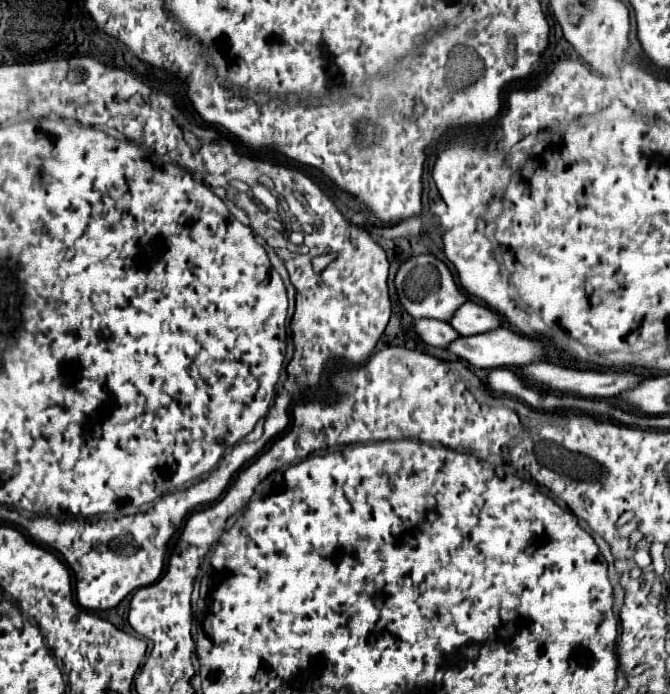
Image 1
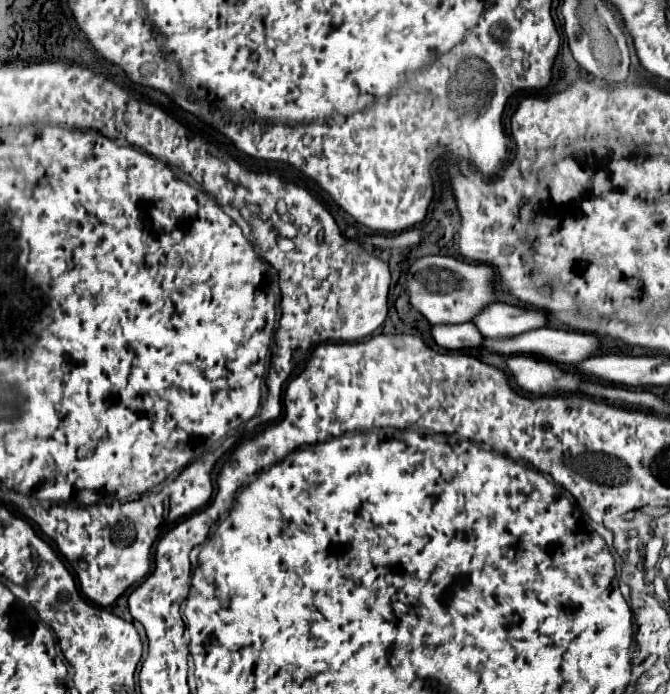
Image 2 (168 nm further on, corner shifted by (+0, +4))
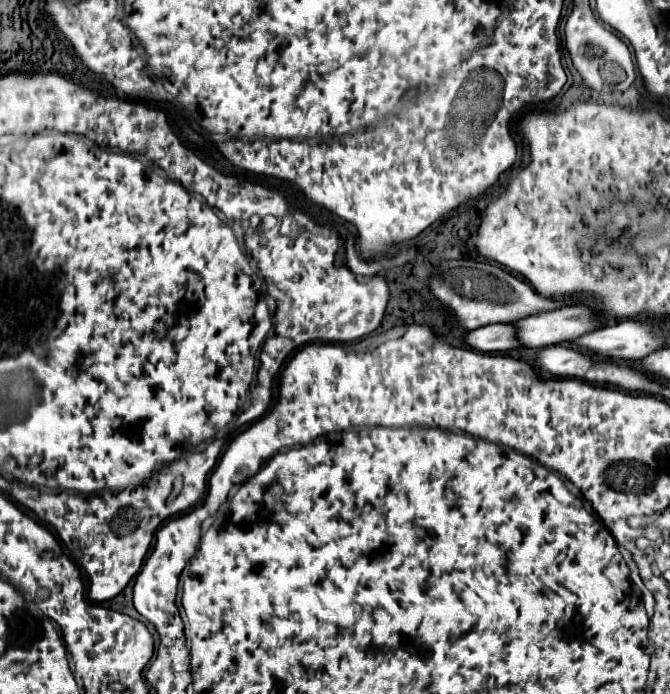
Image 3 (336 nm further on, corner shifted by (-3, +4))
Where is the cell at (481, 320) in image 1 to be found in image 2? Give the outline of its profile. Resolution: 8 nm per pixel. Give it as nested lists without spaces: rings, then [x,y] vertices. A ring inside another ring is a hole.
[[[506,303],[486,305],[472,323],[484,337],[512,337],[546,325],[546,315],[536,309],[522,309]]]

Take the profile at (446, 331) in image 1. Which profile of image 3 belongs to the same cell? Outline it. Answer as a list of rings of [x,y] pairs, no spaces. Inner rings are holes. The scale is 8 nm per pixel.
[[[487,325],[475,331],[469,331],[467,343],[477,351],[487,353],[505,353],[511,349],[519,349],[519,341],[515,341],[515,327],[513,325]]]

